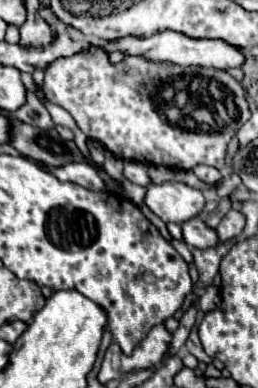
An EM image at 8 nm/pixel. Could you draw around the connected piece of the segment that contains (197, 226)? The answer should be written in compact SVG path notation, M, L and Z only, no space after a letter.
M194 216L186 222L182 222L182 236L188 246L194 248L210 248L218 244L216 232L204 224L205 216Z

